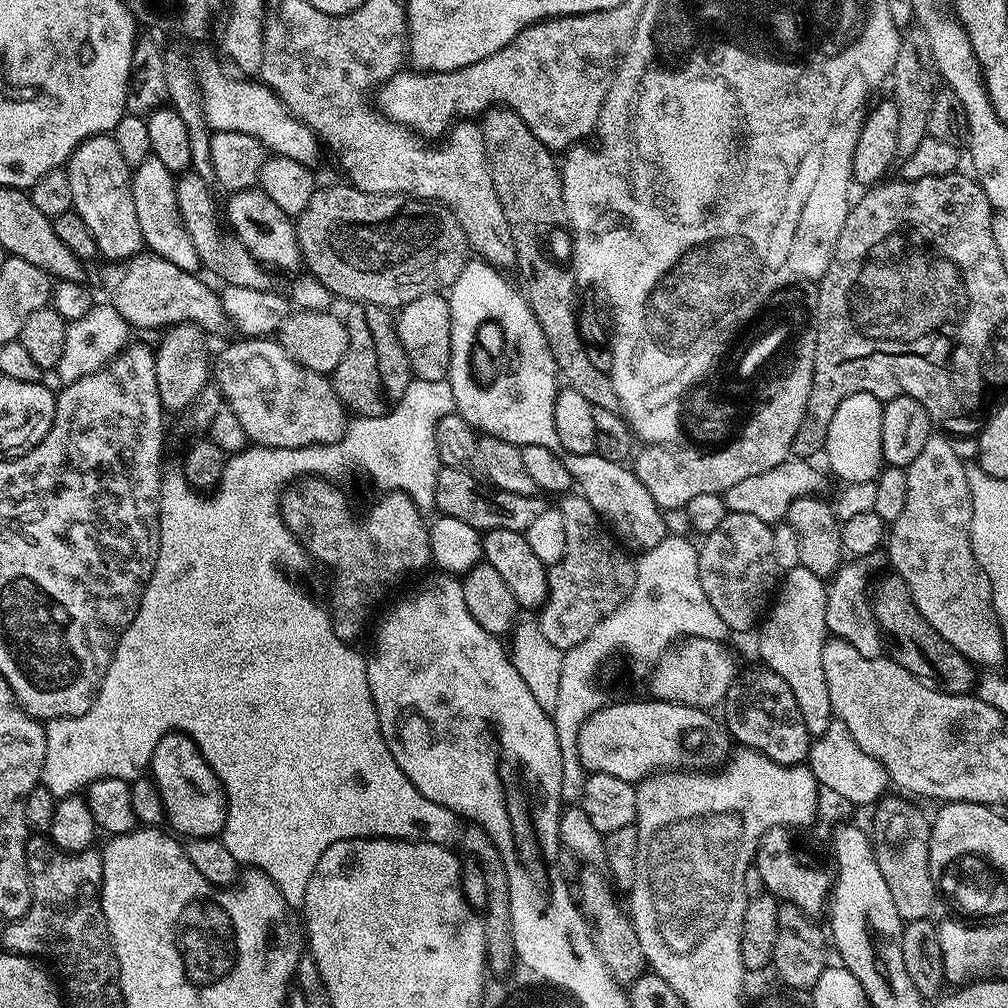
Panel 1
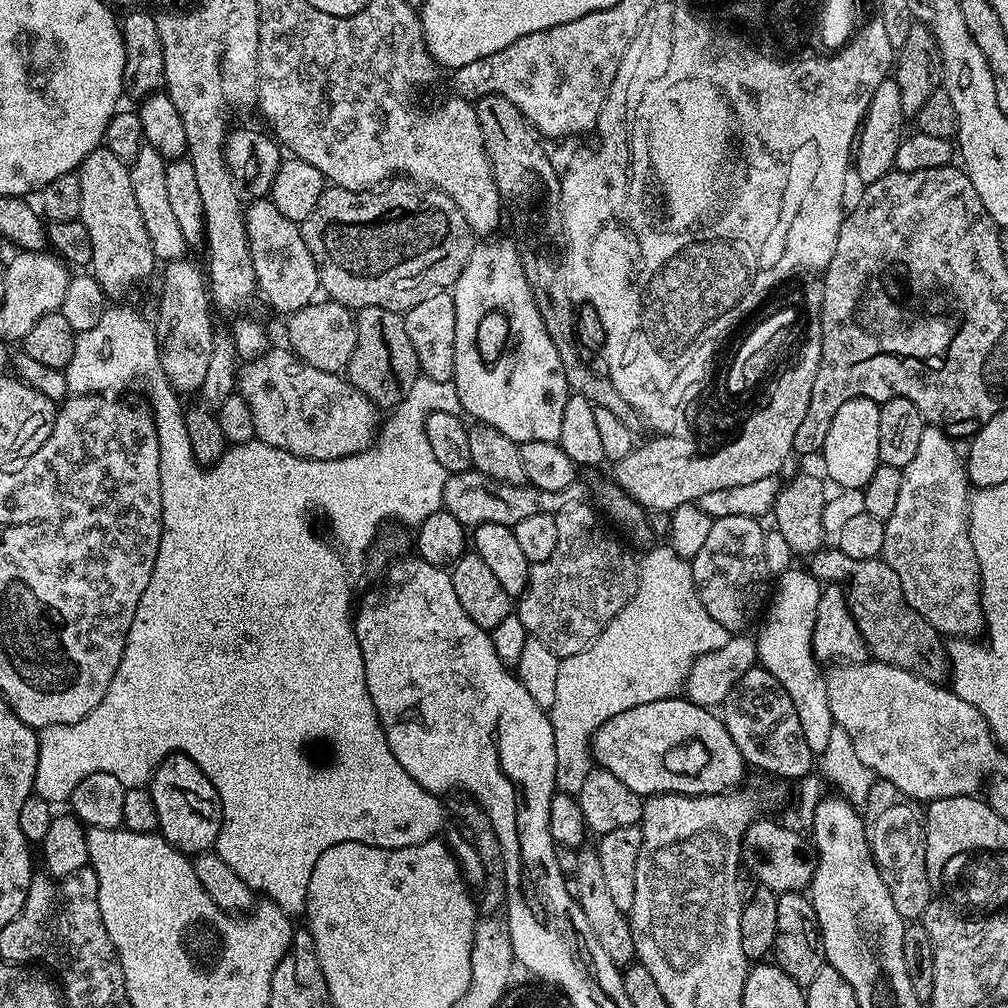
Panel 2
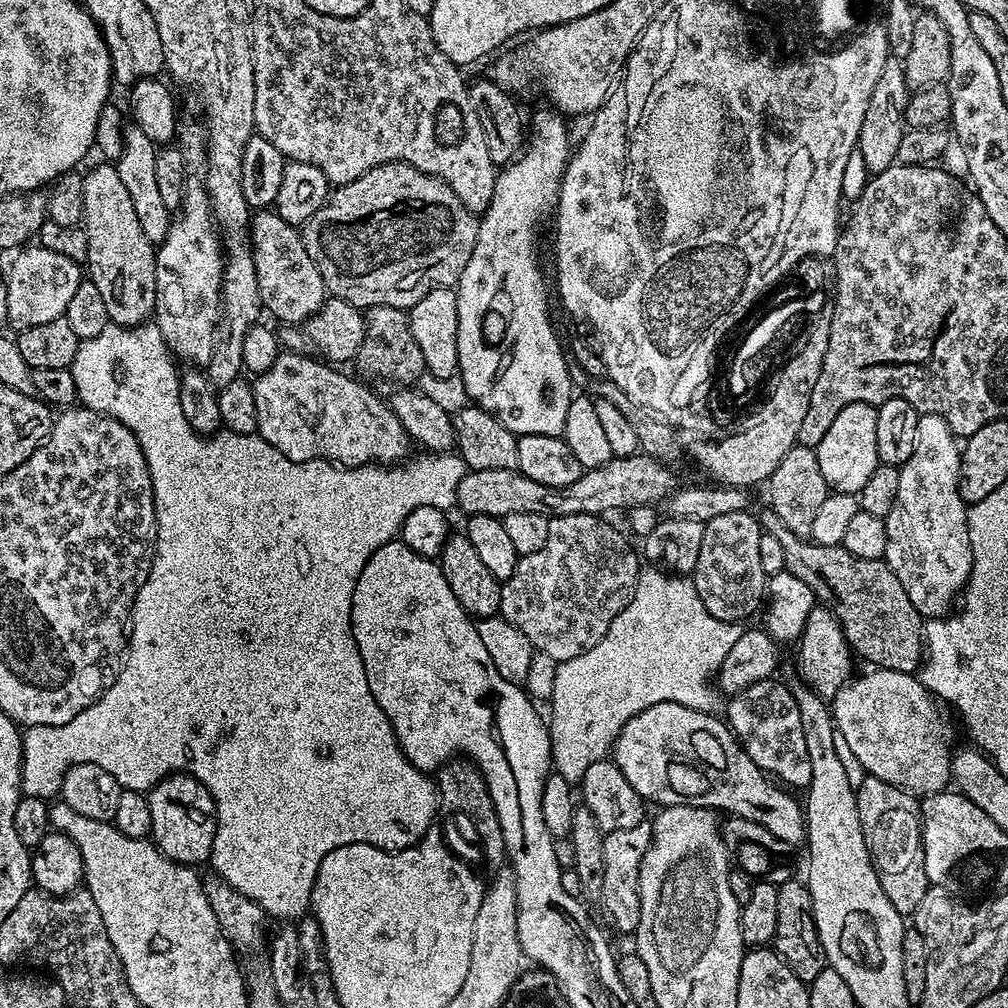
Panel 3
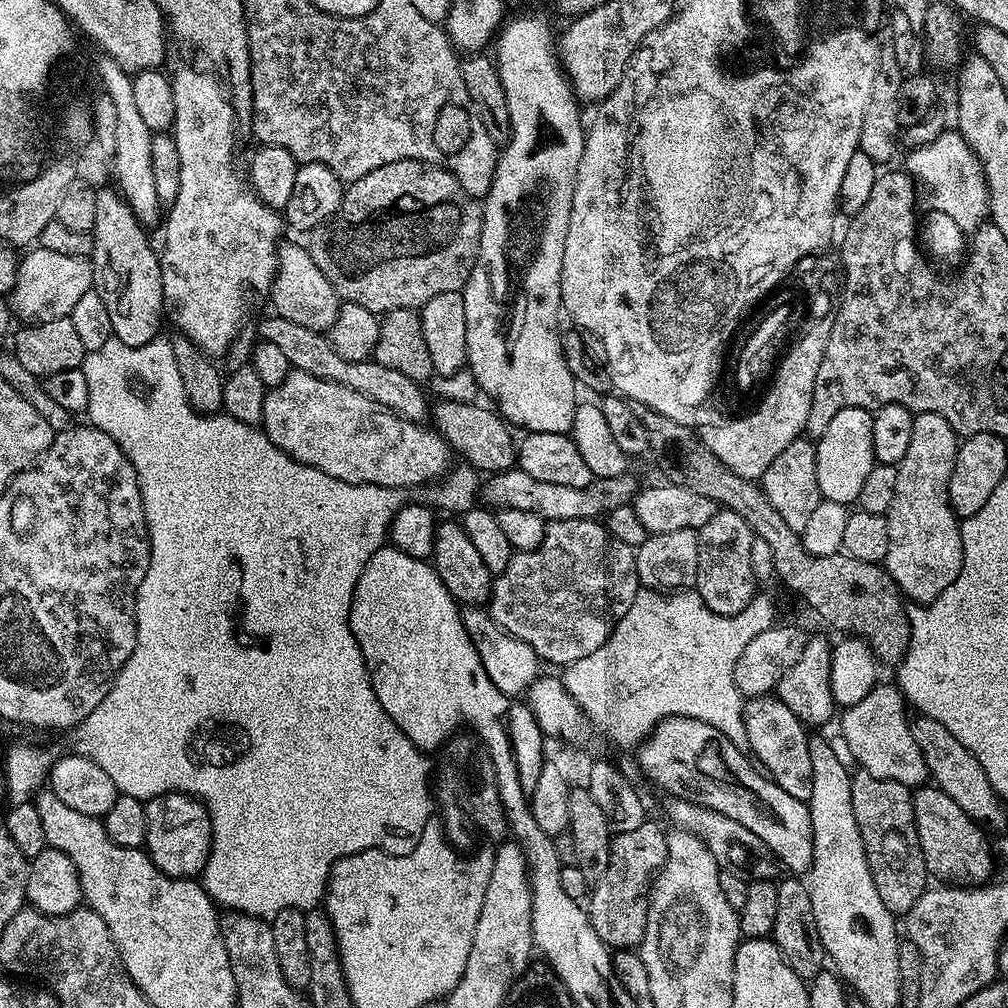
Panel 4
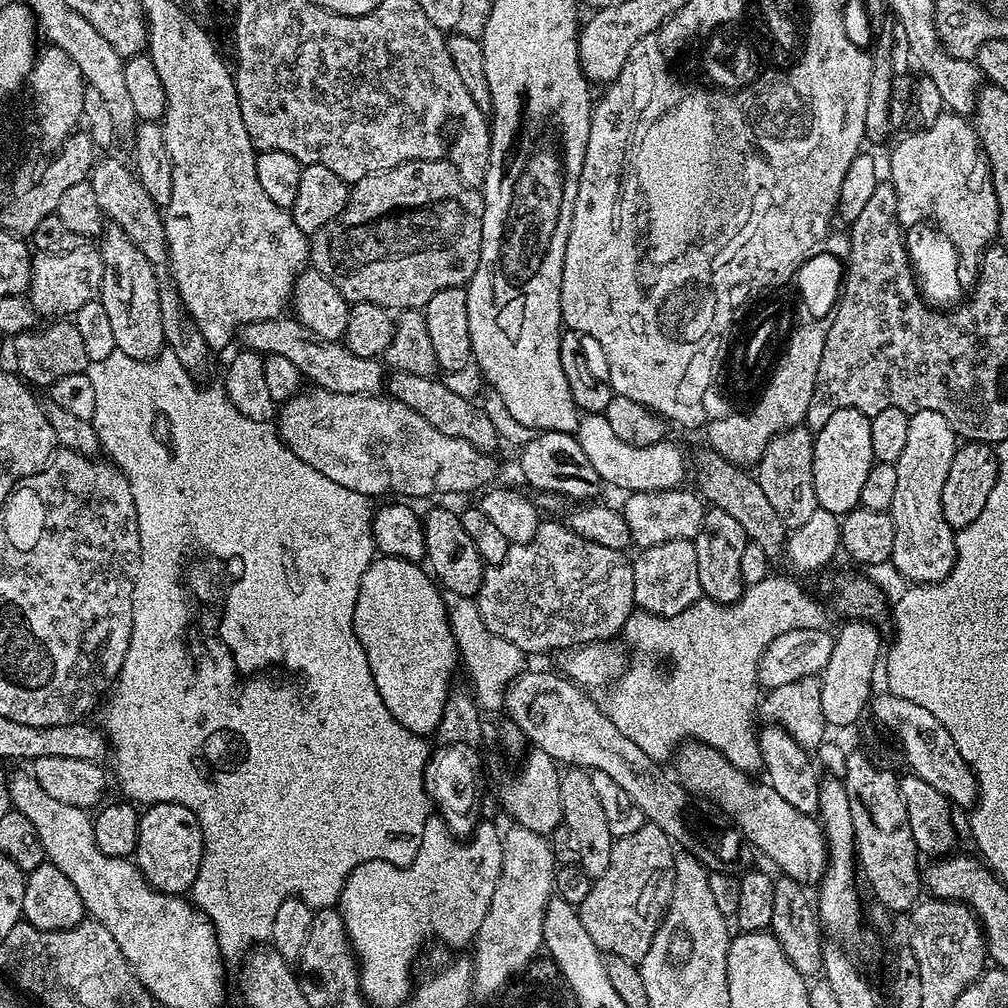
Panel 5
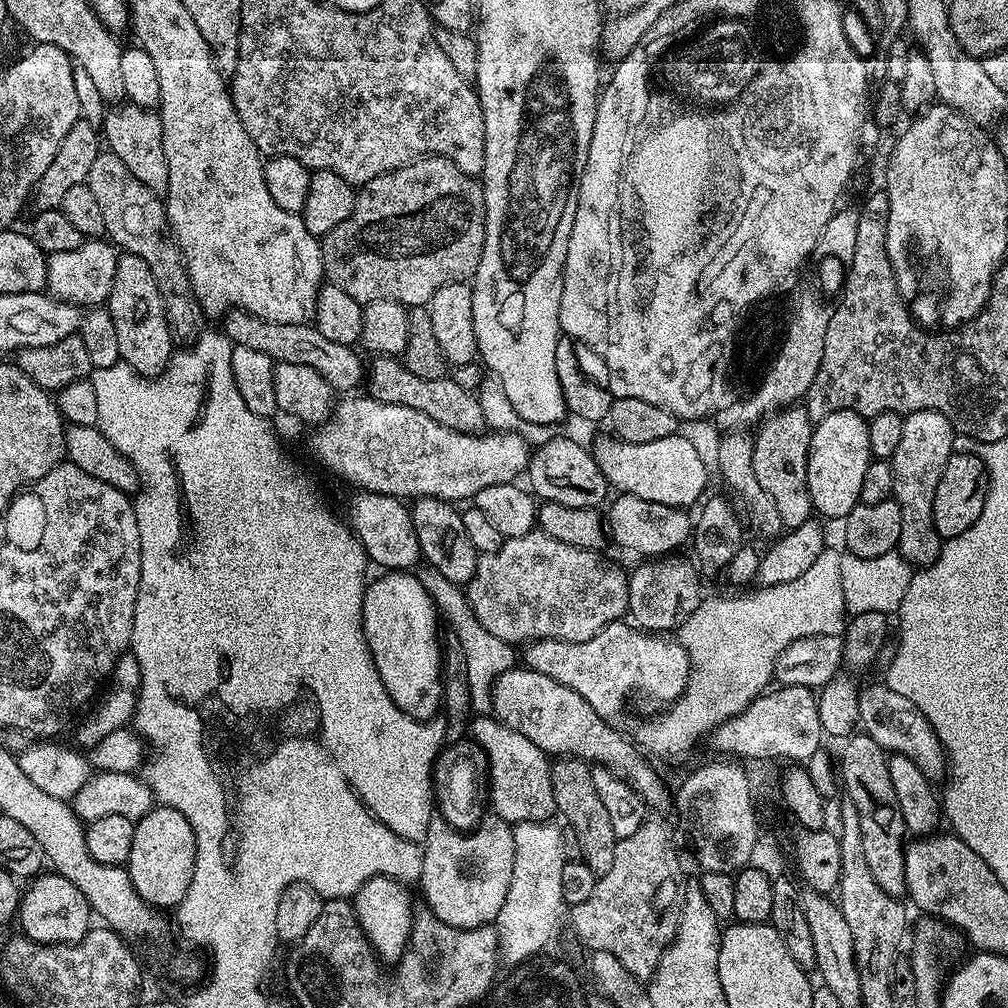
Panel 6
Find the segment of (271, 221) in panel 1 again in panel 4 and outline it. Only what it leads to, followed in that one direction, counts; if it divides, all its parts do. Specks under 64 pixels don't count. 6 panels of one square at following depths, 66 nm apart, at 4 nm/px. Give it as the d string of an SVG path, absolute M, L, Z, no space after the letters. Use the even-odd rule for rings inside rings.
M281 243L276 258L276 276L272 279L270 297L275 315L286 318L286 322L295 322L297 326L306 326L306 330L327 333L340 313L341 299L336 295L334 286L314 266L314 258L310 258L307 247L303 243Z

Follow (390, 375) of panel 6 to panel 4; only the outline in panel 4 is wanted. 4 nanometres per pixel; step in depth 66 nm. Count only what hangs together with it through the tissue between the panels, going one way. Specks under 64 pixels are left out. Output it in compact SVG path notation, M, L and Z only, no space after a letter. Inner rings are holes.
M437 399L430 412L431 419L436 419L435 431L440 433L440 437L445 440L453 453L460 455L461 452L469 460L465 461L480 474L504 472L513 467L518 460L518 448L514 440L512 444L513 429L499 411L488 408L483 408L480 402Z

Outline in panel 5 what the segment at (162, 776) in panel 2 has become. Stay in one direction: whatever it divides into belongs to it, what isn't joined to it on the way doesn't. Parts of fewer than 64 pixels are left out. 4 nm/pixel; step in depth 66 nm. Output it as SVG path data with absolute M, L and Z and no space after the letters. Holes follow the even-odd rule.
M162 802L150 804L143 809L138 826L138 846L134 863L140 869L141 874L148 880L148 885L160 892L171 896L187 893L192 883L198 878L198 870L202 866L202 854L204 853L204 839L202 838L202 826L198 818L186 806L174 802Z

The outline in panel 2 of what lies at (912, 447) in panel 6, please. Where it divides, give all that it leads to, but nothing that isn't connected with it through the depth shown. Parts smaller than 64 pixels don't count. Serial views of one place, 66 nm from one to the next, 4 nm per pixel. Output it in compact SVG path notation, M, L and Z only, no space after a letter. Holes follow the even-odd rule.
M925 426L922 430L922 439L918 441L918 451L914 454L914 459L910 462L910 466L902 469L902 490L898 490L898 503L895 506L894 514L890 514L890 518L884 521L884 551L882 559L891 566L898 574L898 578L902 582L902 594L906 598L906 602L910 602L910 606L914 606L914 610L918 610L918 614L922 614L922 618L926 618L926 622L930 622L930 626L934 626L936 631L945 638L976 638L985 631L984 626L984 608L980 604L980 567L978 566L978 558L974 554L974 546L970 538L970 530L968 529L968 505L970 503L970 485L968 482L968 473L966 471L965 461L956 453L953 437L949 436L943 428L939 426Z

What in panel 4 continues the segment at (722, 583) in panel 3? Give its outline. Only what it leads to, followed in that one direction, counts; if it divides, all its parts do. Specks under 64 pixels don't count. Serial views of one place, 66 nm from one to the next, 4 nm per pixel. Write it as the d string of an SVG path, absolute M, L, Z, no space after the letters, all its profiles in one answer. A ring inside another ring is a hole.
M717 510L714 518L698 529L698 574L694 590L714 614L738 614L758 595L754 566L750 566L752 537L746 518L738 518L738 514L727 510Z

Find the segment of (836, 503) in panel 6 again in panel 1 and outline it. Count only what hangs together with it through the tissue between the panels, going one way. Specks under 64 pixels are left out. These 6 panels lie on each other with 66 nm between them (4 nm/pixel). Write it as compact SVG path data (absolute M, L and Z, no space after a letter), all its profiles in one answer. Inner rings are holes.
M859 392L850 394L850 398L842 398L838 410L834 410L834 419L830 421L830 430L826 434L823 455L828 456L828 464L832 472L845 485L854 483L870 483L879 476L881 468L885 467L882 454L882 410L884 404L874 394Z

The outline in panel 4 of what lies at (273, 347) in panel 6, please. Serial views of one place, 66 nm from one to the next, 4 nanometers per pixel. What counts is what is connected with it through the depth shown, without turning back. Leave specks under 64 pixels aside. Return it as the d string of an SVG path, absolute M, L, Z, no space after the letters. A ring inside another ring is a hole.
M272 314L258 327L260 340L274 342L286 354L291 367L297 372L314 374L314 378L322 378L330 382L338 382L350 390L358 390L366 398L394 410L402 418L416 423L425 423L430 414L428 404L417 381L406 378L406 374L398 374L398 370L390 370L390 366L382 366L369 358L362 362L346 362L332 348L332 341L325 333L306 330L306 326L297 326L295 322L286 322L286 318Z

